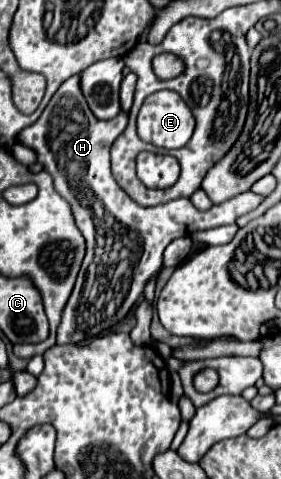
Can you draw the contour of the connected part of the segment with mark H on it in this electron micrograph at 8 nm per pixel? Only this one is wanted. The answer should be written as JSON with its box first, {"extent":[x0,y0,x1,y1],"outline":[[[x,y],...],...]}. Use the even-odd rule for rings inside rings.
{"extent":[17,74,265,344],"outline":[[[77,74],[59,86],[39,120],[17,134],[21,144],[37,150],[39,162],[53,176],[55,190],[71,204],[75,222],[87,240],[83,266],[57,328],[57,344],[79,344],[121,322],[143,296],[145,284],[161,270],[163,250],[169,242],[189,236],[195,230],[235,224],[239,216],[251,212],[265,200],[265,196],[249,190],[207,212],[199,212],[189,198],[151,208],[139,206],[111,176],[109,148],[125,126],[125,112],[109,122],[101,122],[93,116],[81,92],[81,74]]]}

